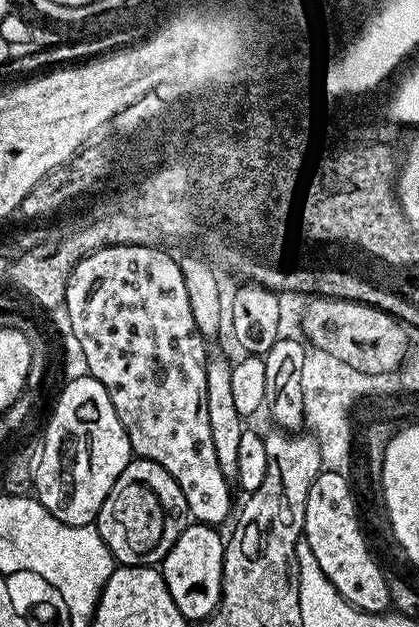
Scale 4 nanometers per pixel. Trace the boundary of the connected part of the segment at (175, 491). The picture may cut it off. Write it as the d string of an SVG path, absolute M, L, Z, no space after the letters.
M138 456L132 457L125 472L117 476L117 484L105 496L105 504L94 520L101 540L120 566L158 567L188 524L185 496L177 480L161 464Z

